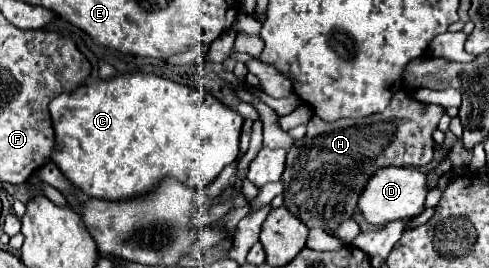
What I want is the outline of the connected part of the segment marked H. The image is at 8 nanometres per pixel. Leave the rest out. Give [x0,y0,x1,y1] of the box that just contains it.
[283,92,445,232]

